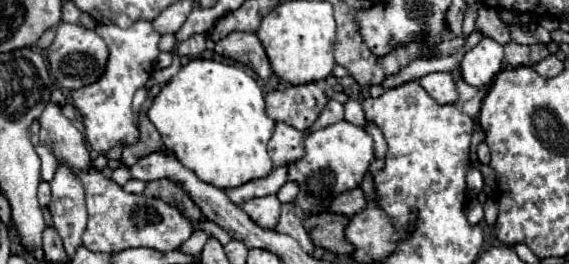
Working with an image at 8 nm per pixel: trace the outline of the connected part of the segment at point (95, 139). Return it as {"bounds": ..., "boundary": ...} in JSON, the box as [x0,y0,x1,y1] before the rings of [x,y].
{"bounds":[73,21,161,153],"boundary":[[[137,21],[127,29],[121,29],[119,25],[97,23],[93,31],[109,47],[107,67],[95,83],[73,91],[73,105],[83,119],[89,147],[97,153],[105,153],[115,145],[133,145],[139,139],[139,127],[133,117],[131,101],[135,91],[145,85],[155,71],[155,59],[159,55],[157,43],[161,35],[153,29],[151,21]]]}

